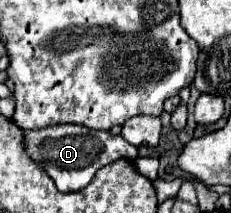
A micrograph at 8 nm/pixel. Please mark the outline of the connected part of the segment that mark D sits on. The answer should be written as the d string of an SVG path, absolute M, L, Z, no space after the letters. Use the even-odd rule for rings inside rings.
M64 124L64 126L46 126L40 130L26 130L26 150L28 154L44 166L48 176L54 180L60 192L72 192L84 188L98 168L126 158L134 160L138 156L138 148L126 142L122 136L114 136L108 130L88 130L86 126Z

